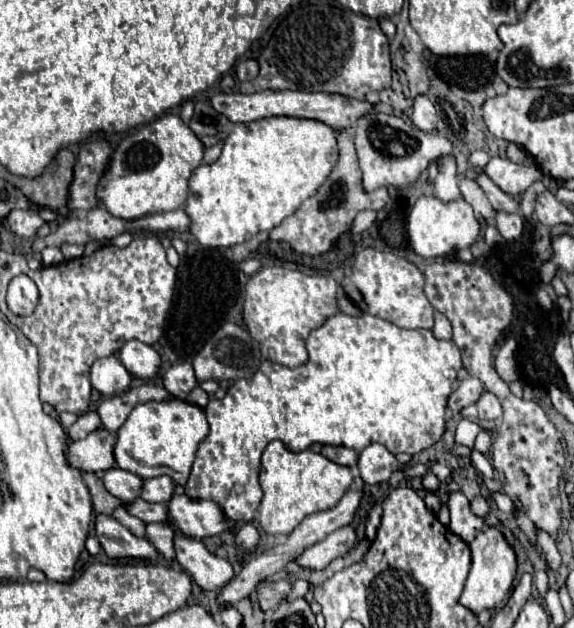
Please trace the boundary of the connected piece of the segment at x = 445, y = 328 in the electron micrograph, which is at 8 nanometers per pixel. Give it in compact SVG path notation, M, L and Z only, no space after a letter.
M436 313L434 315L434 327L432 327L432 333L434 333L434 337L436 339L452 339L452 325L450 325L450 321L442 315L442 313Z

